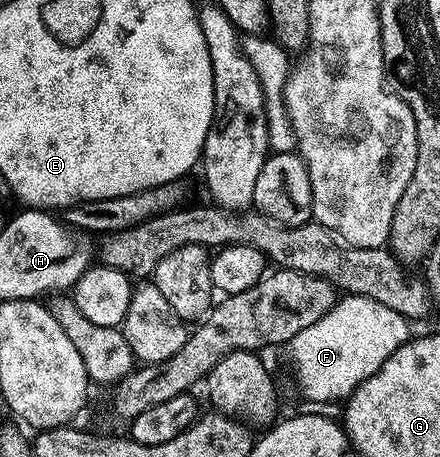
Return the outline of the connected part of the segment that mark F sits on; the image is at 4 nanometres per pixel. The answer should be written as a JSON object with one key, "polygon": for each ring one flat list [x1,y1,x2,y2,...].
{"polygon":[[344,294,326,316,314,320,314,324,302,328,302,332,292,338,292,370,296,373,296,386,301,396,312,402,339,403,347,399,361,383,374,376,390,356,394,356,396,349,409,341,408,326,409,319,394,312,394,308,386,308,386,304,378,304,373,298,361,294]]}

